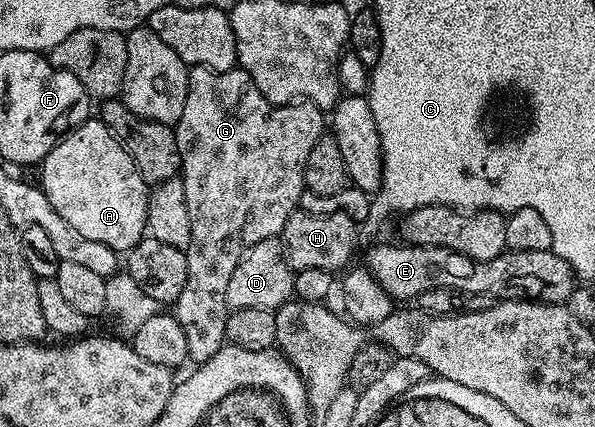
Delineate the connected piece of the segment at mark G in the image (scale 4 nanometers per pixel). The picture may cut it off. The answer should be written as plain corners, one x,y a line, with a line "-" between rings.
204,66
190,67
187,76
187,95
185,96
185,108
181,112
181,116
173,123
175,139
177,140
177,152
181,156
181,164
179,165
181,177
183,179
183,187
185,188
185,208
189,208
189,228
191,229
191,243
187,249
187,275
185,276
185,288
181,288
181,296
173,304
173,313
175,319
181,324
181,328
185,328
185,348
187,349
187,357
192,363
202,364
210,360
213,356
217,356
217,352
227,342
225,336
225,324
227,323
227,315
229,307
225,300
225,292
229,288
229,276
233,276
231,266
241,264
241,260
250,252
254,245
261,240
273,238
282,235
285,228
285,220
289,220
289,216
294,210
300,209
299,201
302,192
305,189
303,177
305,176
305,160
309,160
309,152
313,148
313,144
317,144
317,140
324,137
325,134
325,114
319,107
314,106
306,100
295,100
290,104
276,104
270,102
262,92
257,88
257,84
253,84
253,80
249,76
249,72
238,68
226,70
225,72
217,72
210,70

